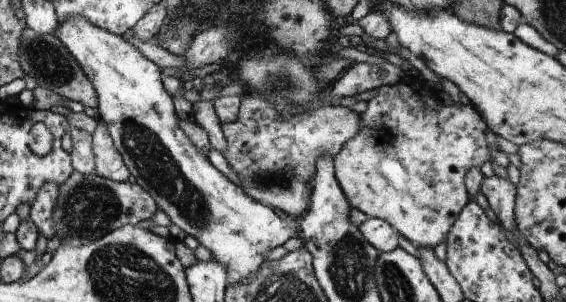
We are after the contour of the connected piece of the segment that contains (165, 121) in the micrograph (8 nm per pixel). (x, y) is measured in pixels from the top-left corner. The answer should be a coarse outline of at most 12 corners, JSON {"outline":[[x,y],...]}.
{"outline":[[84,16],[55,34],[171,223],[252,279],[296,237],[178,127],[160,69]]}

